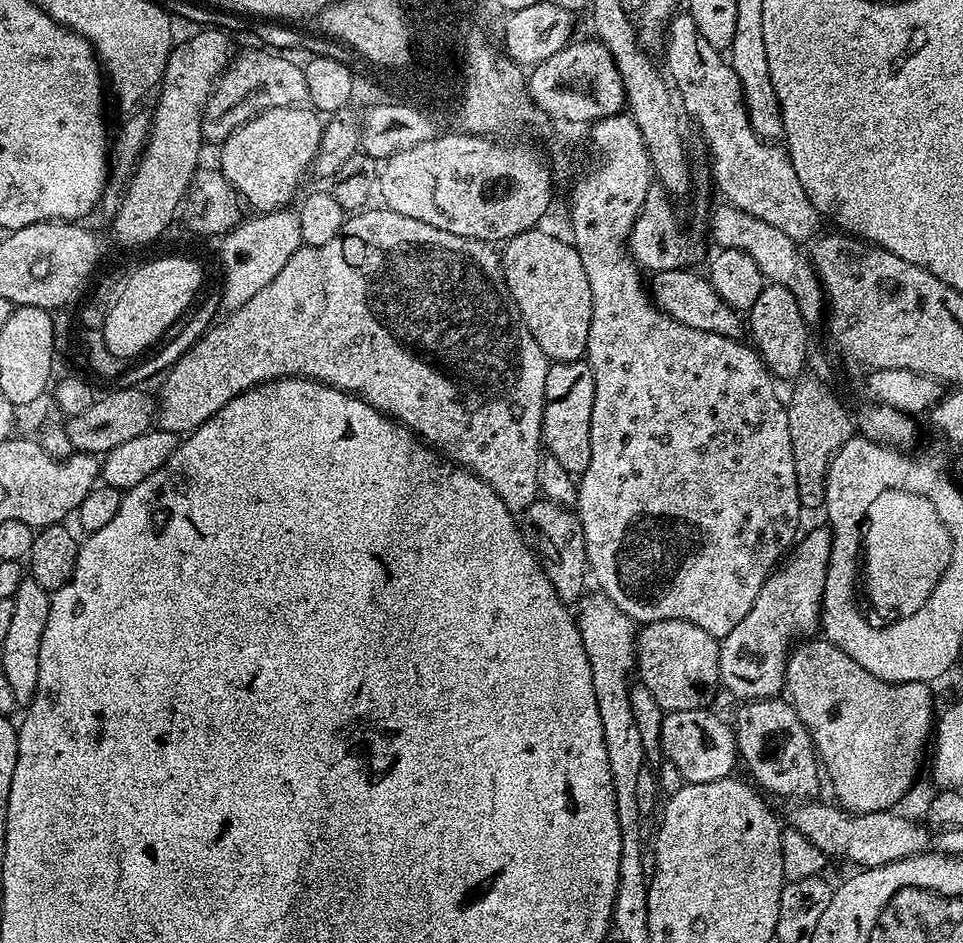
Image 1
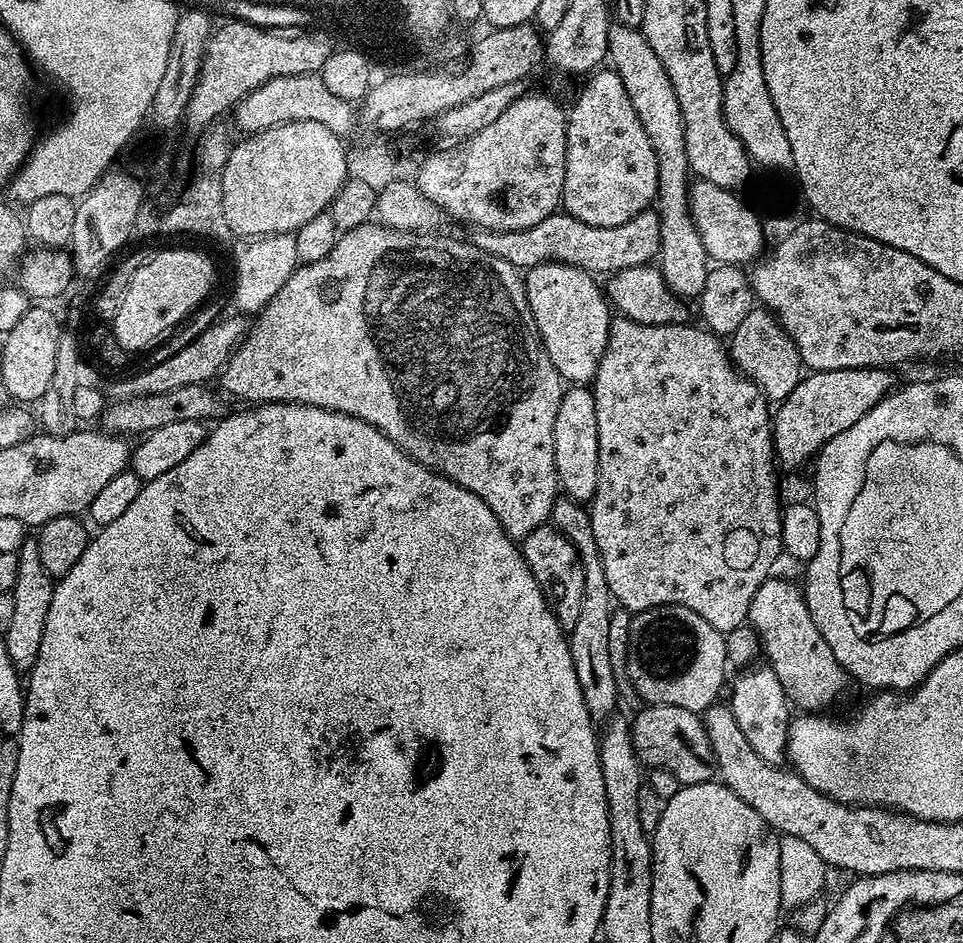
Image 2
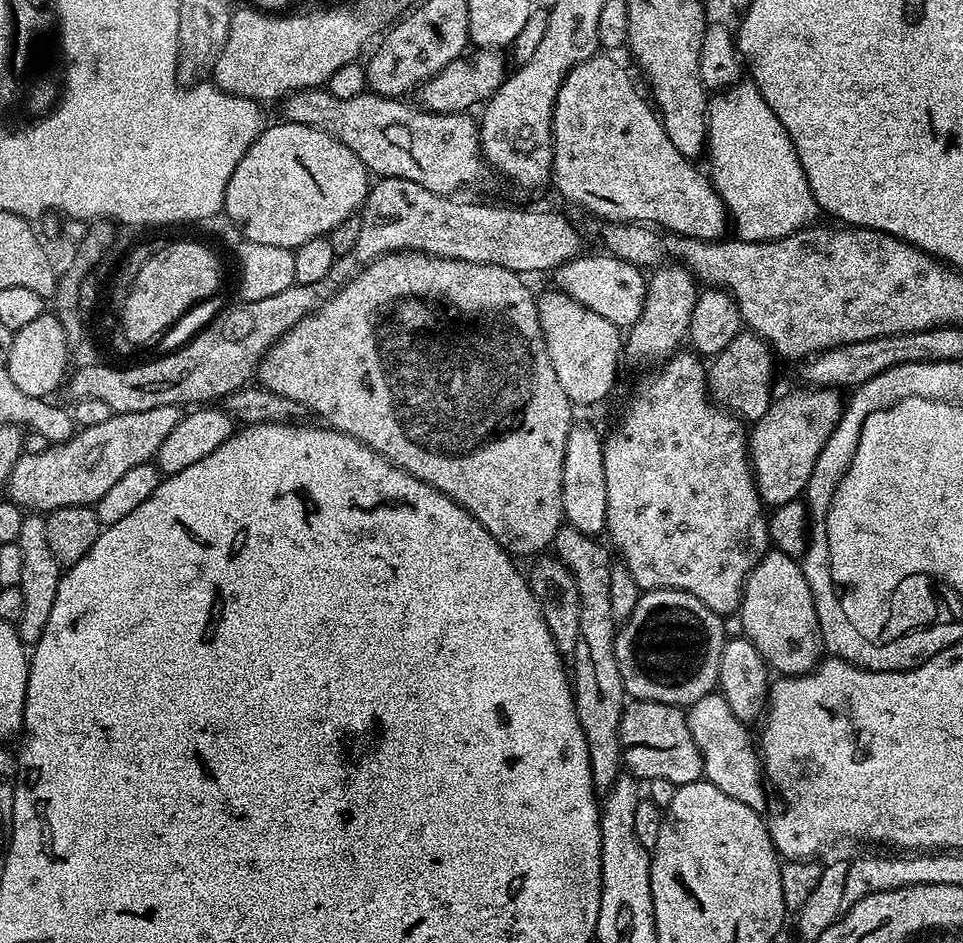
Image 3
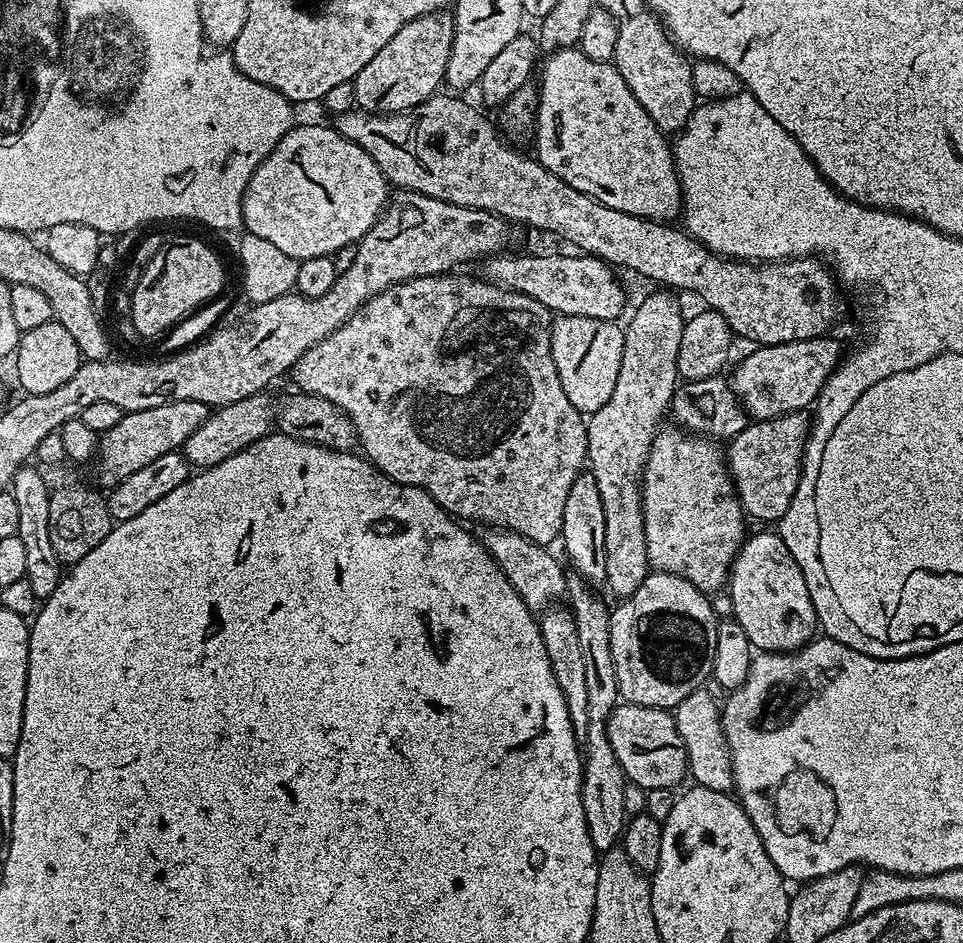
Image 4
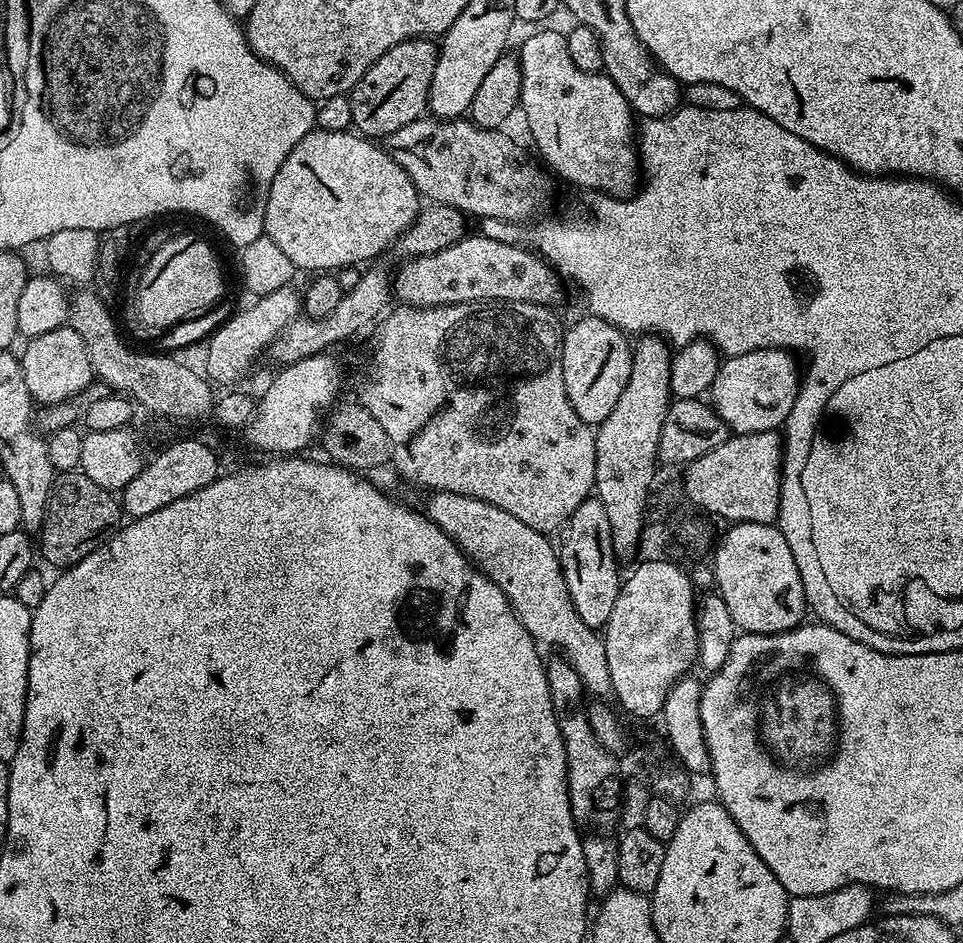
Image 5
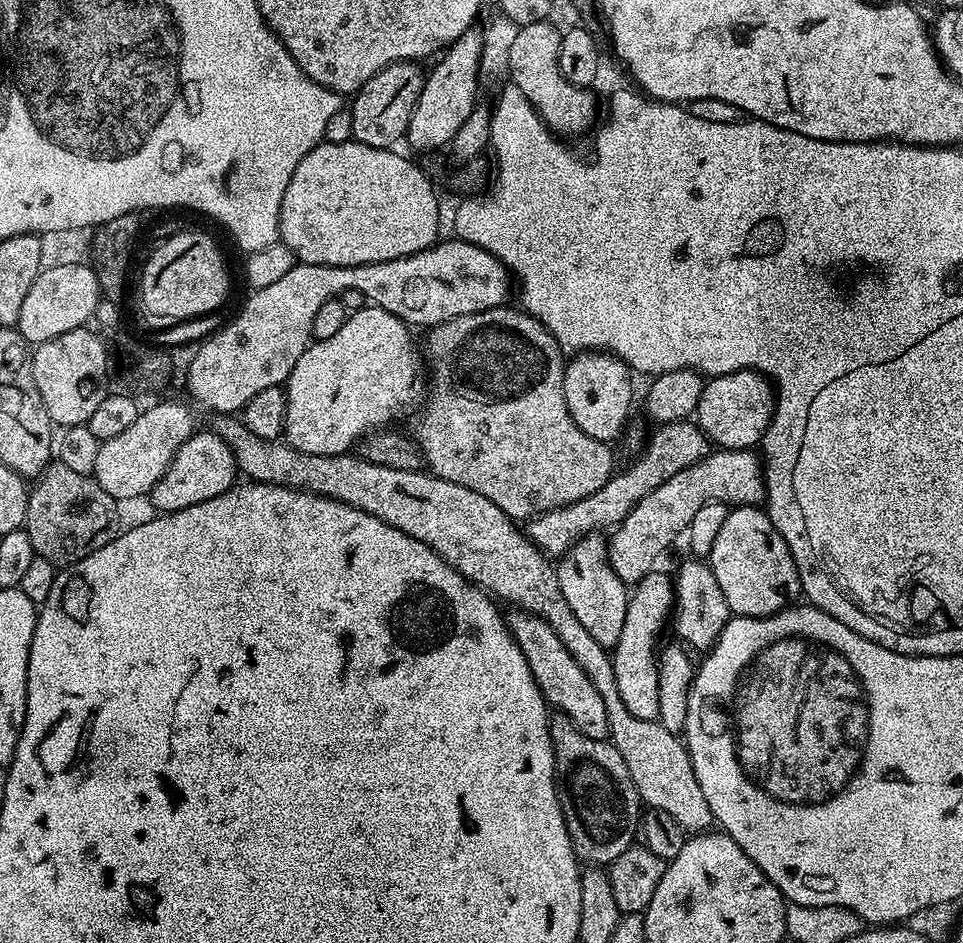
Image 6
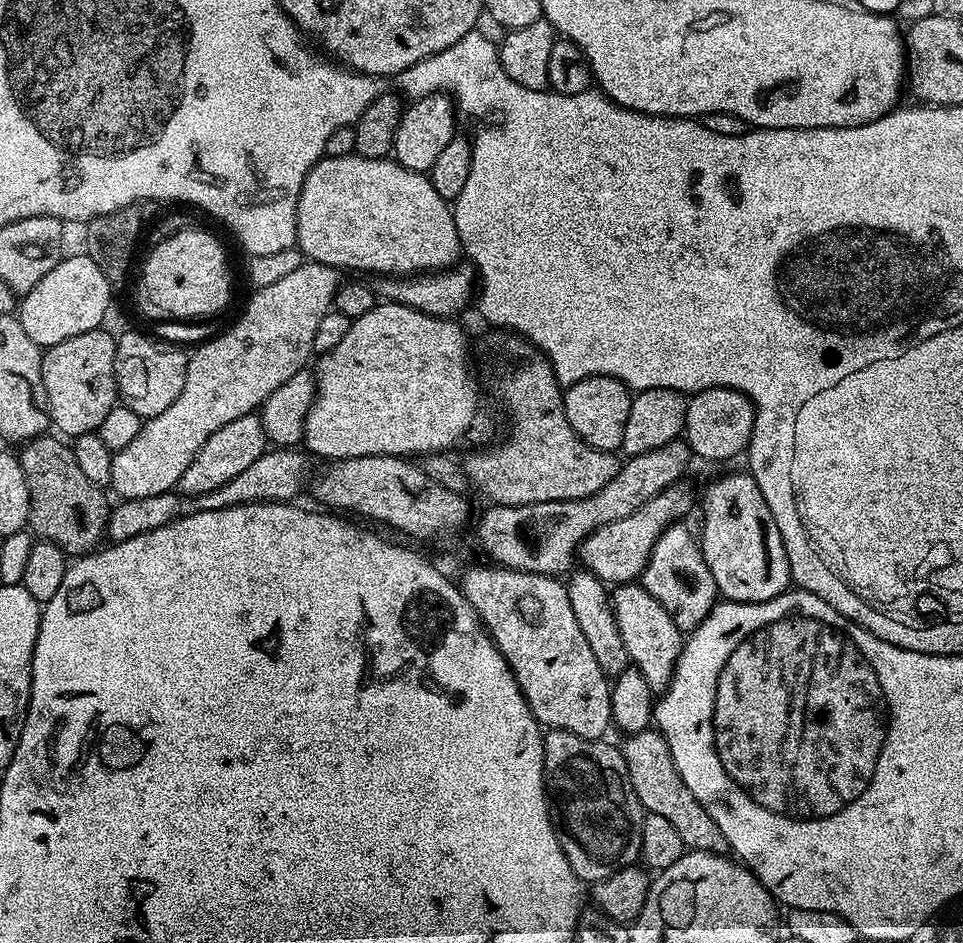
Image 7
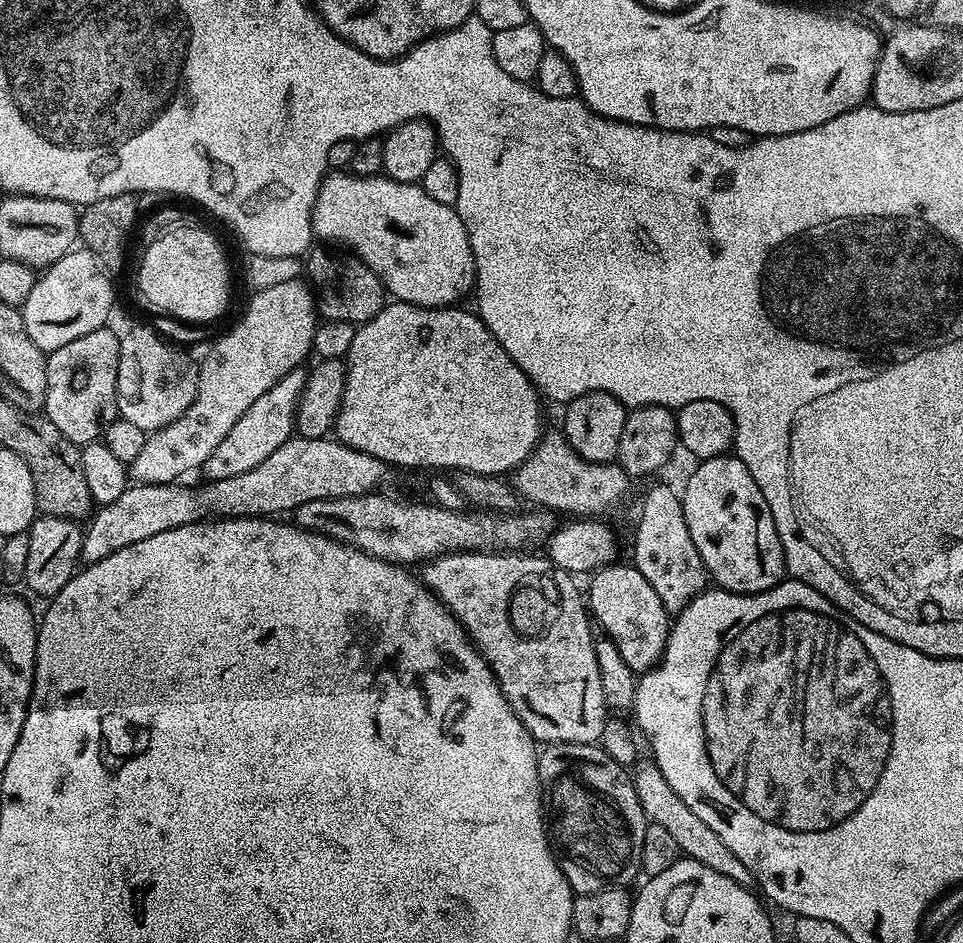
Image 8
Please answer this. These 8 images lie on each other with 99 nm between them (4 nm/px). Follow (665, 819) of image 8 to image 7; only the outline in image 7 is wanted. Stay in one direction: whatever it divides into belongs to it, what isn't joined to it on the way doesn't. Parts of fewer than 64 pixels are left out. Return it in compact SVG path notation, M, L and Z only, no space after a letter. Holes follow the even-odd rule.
M649 730L625 735L623 739L622 751L626 770L630 774L630 786L634 786L634 794L638 794L638 802L645 812L662 814L662 818L668 819L682 838L685 849L727 853L729 847L722 830L718 830L714 818L702 810L702 802L698 802L698 798L686 790L686 782L682 782L674 766L674 758L670 758L670 746L666 746L664 735L659 730Z

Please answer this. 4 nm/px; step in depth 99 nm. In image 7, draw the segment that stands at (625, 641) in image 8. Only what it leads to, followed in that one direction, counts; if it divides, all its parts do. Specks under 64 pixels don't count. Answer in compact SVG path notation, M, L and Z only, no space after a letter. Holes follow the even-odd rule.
M633 582L613 587L610 592L610 599L612 601L612 613L618 622L618 632L622 634L622 643L626 646L626 654L631 667L637 668L642 674L642 678L646 678L646 682L652 687L653 693L663 694L670 686L680 652L684 649L685 633L681 632L678 626L674 626L674 618L670 618L670 614L666 614L666 610L662 610L662 602L658 602L658 598L654 598L648 593L644 589L643 583Z

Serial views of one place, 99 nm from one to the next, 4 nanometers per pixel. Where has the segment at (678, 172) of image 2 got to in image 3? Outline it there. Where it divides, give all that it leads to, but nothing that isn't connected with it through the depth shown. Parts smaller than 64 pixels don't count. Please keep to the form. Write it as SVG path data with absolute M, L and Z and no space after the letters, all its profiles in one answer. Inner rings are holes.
M665 263L647 277L648 289L642 314L632 328L627 329L622 344L622 356L628 360L656 360L663 362L685 343L690 314L698 295L698 281L682 264Z

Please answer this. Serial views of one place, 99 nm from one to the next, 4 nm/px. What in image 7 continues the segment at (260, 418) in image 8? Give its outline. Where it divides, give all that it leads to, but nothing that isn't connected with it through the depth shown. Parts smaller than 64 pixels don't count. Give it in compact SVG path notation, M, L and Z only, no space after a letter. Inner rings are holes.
M259 415L243 416L234 418L234 422L226 422L226 426L222 426L222 430L214 430L214 434L206 438L202 450L194 454L194 462L190 462L190 466L186 466L182 473L179 491L185 496L201 496L210 490L218 490L218 486L225 485L230 482L230 478L242 474L242 470L248 469L253 462L258 462L269 444Z

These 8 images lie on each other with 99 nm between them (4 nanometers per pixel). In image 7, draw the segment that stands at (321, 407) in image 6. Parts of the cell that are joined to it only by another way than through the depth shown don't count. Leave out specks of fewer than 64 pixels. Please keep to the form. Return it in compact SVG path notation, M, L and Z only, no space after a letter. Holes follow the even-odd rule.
M391 302L377 303L366 314L355 317L346 338L334 346L334 350L323 353L315 361L314 375L316 377L316 397L310 406L310 410L304 419L303 447L307 449L313 457L325 456L325 461L349 460L350 458L362 458L363 456L402 456L405 458L419 458L425 452L446 452L451 453L452 448L459 444L472 444L468 446L484 446L493 439L492 420L488 417L488 412L484 409L484 400L480 397L480 388L476 385L476 380L472 377L472 364L468 361L468 340L464 337L462 329L456 325L457 321L443 316L431 316L425 312L414 310L410 306L393 304Z

